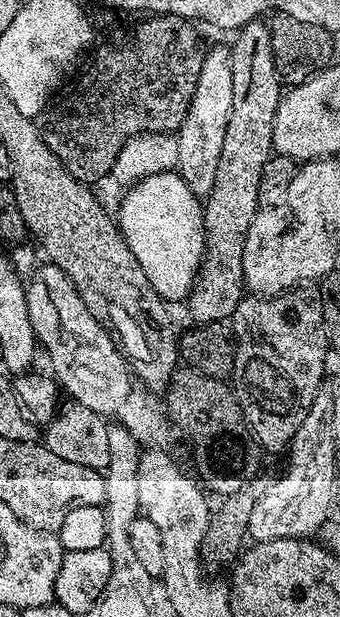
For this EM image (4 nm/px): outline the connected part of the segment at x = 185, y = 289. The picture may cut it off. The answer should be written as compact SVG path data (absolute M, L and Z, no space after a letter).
M162 171L149 175L136 182L126 192L123 203L119 206L117 221L123 234L125 244L129 244L129 252L137 256L137 264L149 276L149 284L160 294L164 302L182 303L191 293L191 286L199 275L199 265L203 262L203 206L200 199L192 193L189 184L178 172Z

